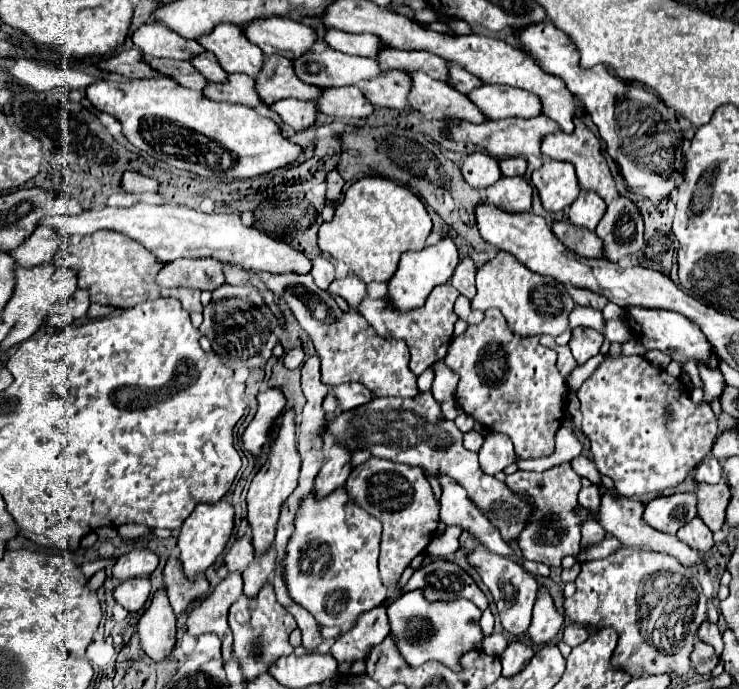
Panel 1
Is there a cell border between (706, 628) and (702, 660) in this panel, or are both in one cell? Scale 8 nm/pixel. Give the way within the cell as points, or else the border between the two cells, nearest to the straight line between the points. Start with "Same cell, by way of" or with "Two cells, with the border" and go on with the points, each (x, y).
Two cells, with the border (697, 638), (701, 640), (701, 642), (706, 642), (713, 646), (715, 654), (719, 657)

